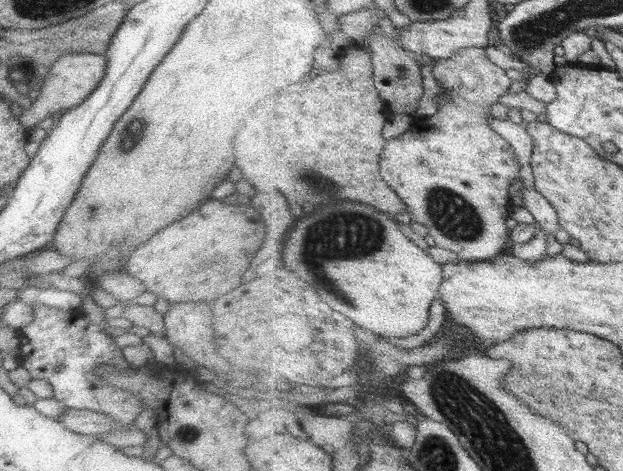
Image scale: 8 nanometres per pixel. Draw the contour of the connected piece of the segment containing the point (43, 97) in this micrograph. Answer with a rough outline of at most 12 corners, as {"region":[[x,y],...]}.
{"region":[[67,53],[47,71],[39,101],[55,116],[105,77],[105,54]]}

